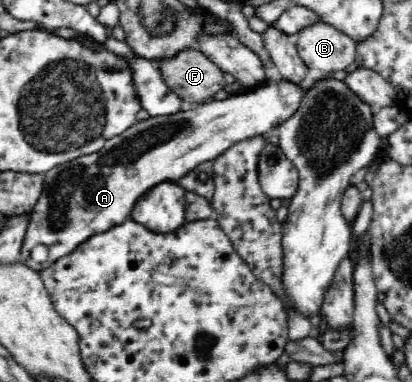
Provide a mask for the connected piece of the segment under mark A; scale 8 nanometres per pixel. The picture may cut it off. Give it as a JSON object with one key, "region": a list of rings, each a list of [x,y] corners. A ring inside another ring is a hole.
{"region":[[[267,78],[256,87],[233,92],[226,99],[210,99],[192,107],[187,106],[171,115],[160,115],[135,122],[133,127],[129,127],[127,131],[109,139],[101,151],[82,155],[73,161],[53,167],[51,171],[44,174],[43,193],[33,211],[29,212],[30,216],[19,262],[40,272],[51,267],[53,263],[57,263],[57,259],[71,255],[81,243],[85,243],[85,240],[91,239],[93,235],[105,233],[105,231],[125,223],[125,220],[131,218],[137,201],[152,187],[165,182],[175,184],[185,175],[189,175],[201,163],[215,161],[237,143],[245,141],[245,139],[261,137],[261,135],[269,133],[273,127],[279,127],[289,121],[301,107],[301,101],[305,99],[309,88],[312,86],[305,87],[303,83],[297,84],[287,78]],[[39,243],[48,245],[49,254],[47,261],[36,264],[31,259],[31,249]]]}

